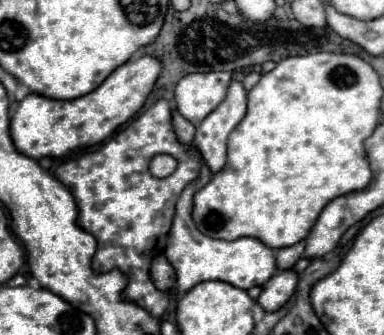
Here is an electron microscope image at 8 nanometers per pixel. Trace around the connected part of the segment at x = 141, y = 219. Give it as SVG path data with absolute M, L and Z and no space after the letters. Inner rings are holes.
M157 100L123 130L97 150L85 152L75 160L65 160L55 170L55 176L71 188L79 206L79 224L97 240L97 252L91 264L93 270L121 270L129 278L121 298L145 308L153 318L161 318L169 306L169 292L155 288L149 268L157 254L159 238L167 236L171 228L175 204L183 188L199 176L201 154L195 146L187 148L177 140L171 124L171 104L167 100ZM155 154L169 154L177 160L177 168L171 176L151 176L149 160Z

